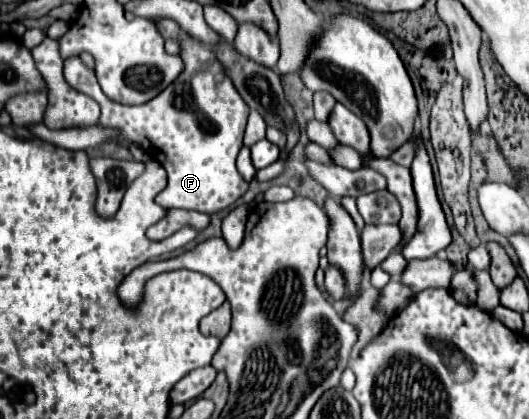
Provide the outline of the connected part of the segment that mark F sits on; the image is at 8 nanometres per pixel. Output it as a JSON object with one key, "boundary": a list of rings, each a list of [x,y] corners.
{"boundary":[[[175,20],[151,22],[157,24],[159,34],[165,40],[171,38],[179,42],[179,56],[185,64],[183,72],[159,96],[141,106],[125,106],[109,100],[93,72],[93,100],[101,106],[99,124],[119,128],[121,136],[115,138],[115,142],[127,140],[139,144],[165,168],[167,186],[155,197],[158,205],[215,214],[231,206],[247,190],[247,182],[235,168],[235,158],[243,146],[249,108],[239,92],[235,92],[231,80],[227,80],[227,72],[223,72],[223,66],[215,60],[215,52],[211,52],[211,48],[189,38]]]}

